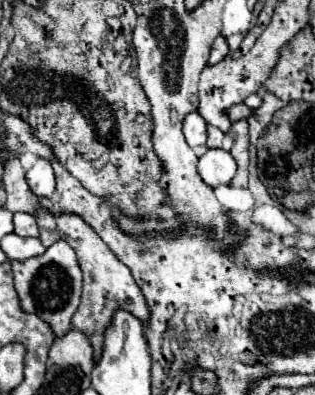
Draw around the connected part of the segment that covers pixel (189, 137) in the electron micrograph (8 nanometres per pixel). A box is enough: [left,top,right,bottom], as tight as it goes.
[184,113,206,147]

